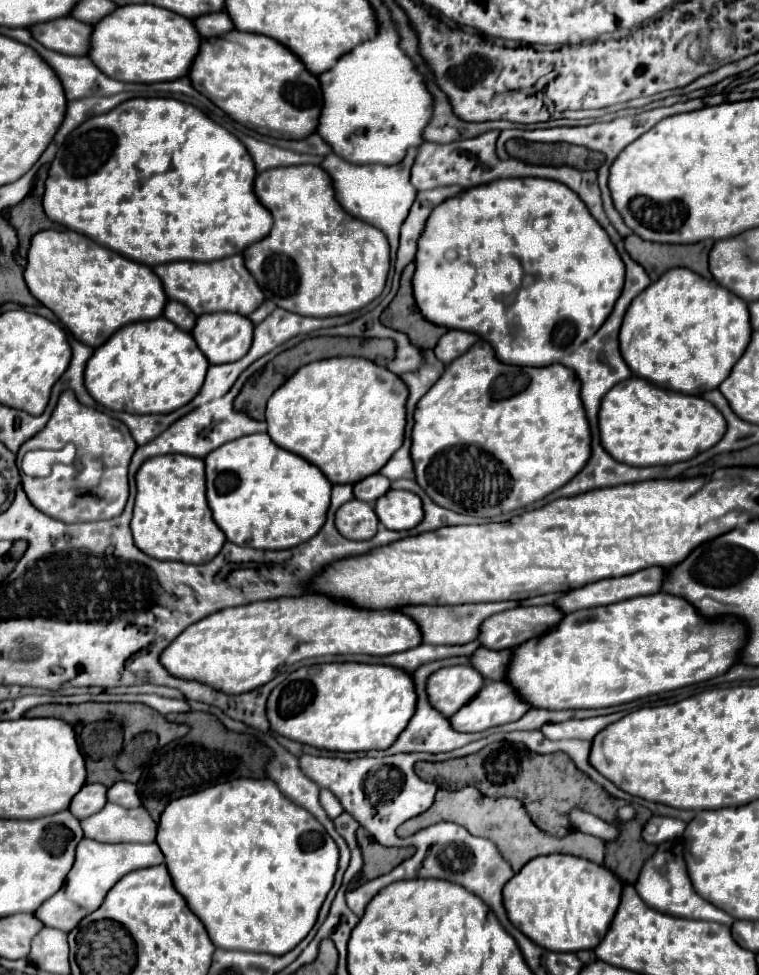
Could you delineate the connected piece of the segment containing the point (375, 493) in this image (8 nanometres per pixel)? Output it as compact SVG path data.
M375 473L353 485L355 497L361 501L367 501L367 503L373 503L381 495L385 495L385 491L389 491L389 487L391 487L391 481L385 479L381 473Z

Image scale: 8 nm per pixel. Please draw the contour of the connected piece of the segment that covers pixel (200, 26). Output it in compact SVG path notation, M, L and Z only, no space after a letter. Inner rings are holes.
M223 11L201 15L201 17L193 19L193 25L197 27L197 33L201 37L205 37L205 35L223 35L225 31L233 29L233 23L231 23L229 15L225 15Z

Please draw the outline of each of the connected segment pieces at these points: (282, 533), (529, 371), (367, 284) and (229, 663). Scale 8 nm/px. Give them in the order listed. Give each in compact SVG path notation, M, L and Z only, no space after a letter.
M267 433L245 435L205 457L207 503L227 541L253 549L289 549L319 533L331 501L331 483L303 457L275 445Z
M479 339L469 351L461 357L457 357L453 363L449 363L437 379L437 383L419 399L417 409L415 409L415 425L413 425L413 445L411 445L411 457L415 463L415 473L417 473L417 483L425 489L425 493L435 501L441 503L441 507L449 507L451 511L463 513L463 515L473 515L473 517L497 517L515 509L521 509L557 487L563 487L581 467L585 467L591 451L591 433L589 433L589 423L585 419L585 409L579 399L579 379L573 375L573 369L565 365L547 365L547 367L517 367L517 365L505 365L501 363L495 355L489 343Z
M297 165L263 171L255 177L253 191L259 203L273 215L275 223L265 239L249 245L243 251L243 259L245 267L257 279L257 285L267 299L297 315L335 317L359 311L381 295L389 273L389 243L377 227L343 211L335 199L331 179L321 167Z
M313 593L301 597L285 597L275 601L249 603L241 607L221 609L193 625L189 625L183 633L179 633L169 647L161 653L161 665L167 667L167 673L179 679L199 681L209 685L215 691L241 695L253 691L265 683L269 683L275 673L297 661L321 655L391 655L399 651L407 651L421 645L421 631L413 619L409 619L401 611L367 611L347 605L345 601L331 601L327 597L317 597Z

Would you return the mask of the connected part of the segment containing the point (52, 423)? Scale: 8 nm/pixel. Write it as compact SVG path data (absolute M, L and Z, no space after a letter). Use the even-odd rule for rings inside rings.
M65 389L45 429L39 431L29 441L25 441L17 457L21 457L23 453L31 449L61 449L67 443L75 443L77 447L77 457L71 465L53 467L53 473L45 479L25 477L21 473L21 485L29 501L45 515L65 523L101 521L101 519L111 519L121 515L129 497L127 467L129 467L131 455L137 449L137 443L133 443L129 429L121 421L93 407L81 405L77 397L73 395L73 391Z

